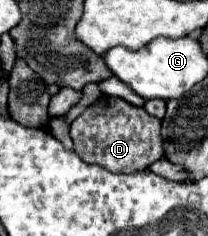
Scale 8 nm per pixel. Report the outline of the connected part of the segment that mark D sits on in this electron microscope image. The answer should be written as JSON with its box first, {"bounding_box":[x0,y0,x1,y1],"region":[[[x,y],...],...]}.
{"bounding_box":[71,95,165,173],"region":[[[109,95],[99,97],[71,123],[71,139],[75,153],[85,163],[101,165],[113,173],[145,171],[165,155],[161,145],[161,121],[149,117],[143,107],[135,107],[119,97]]]}

